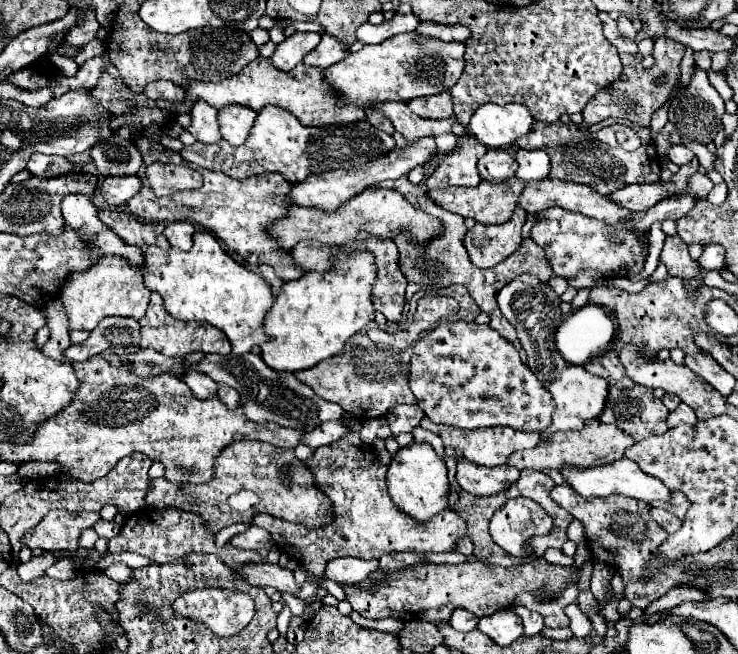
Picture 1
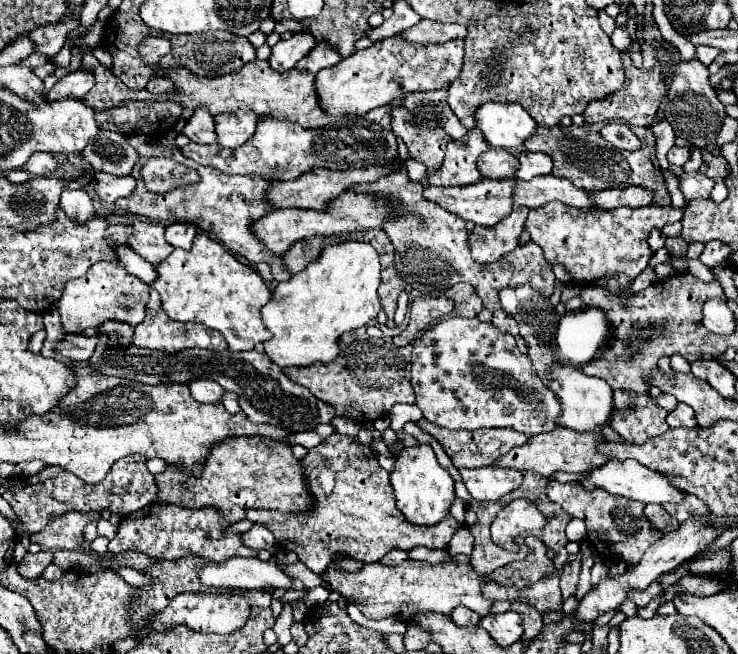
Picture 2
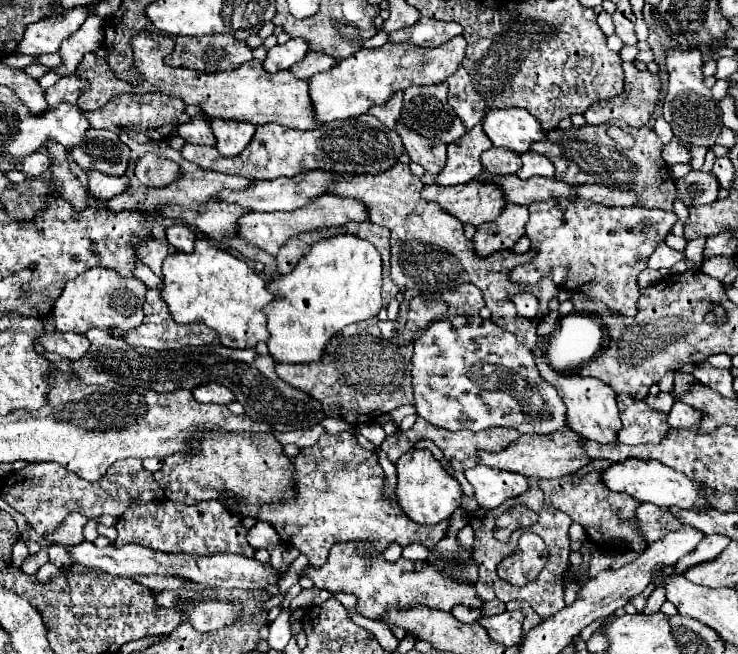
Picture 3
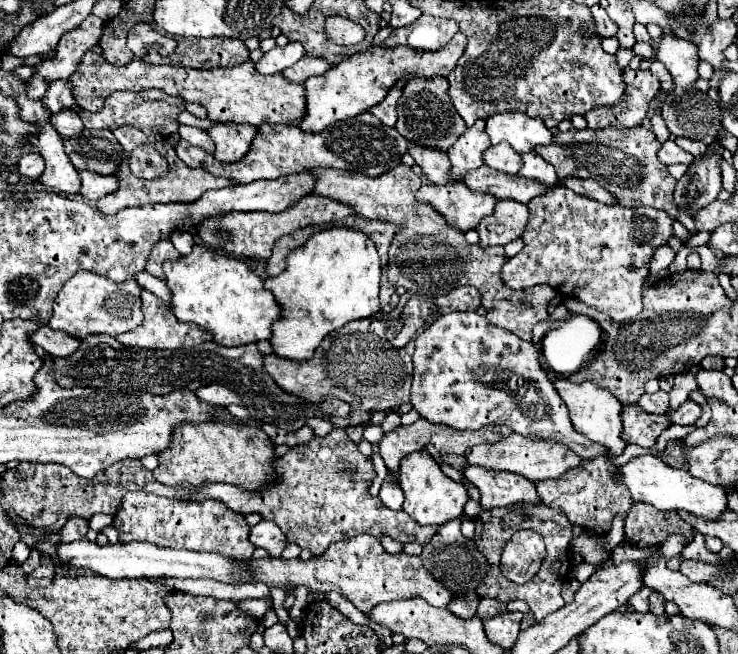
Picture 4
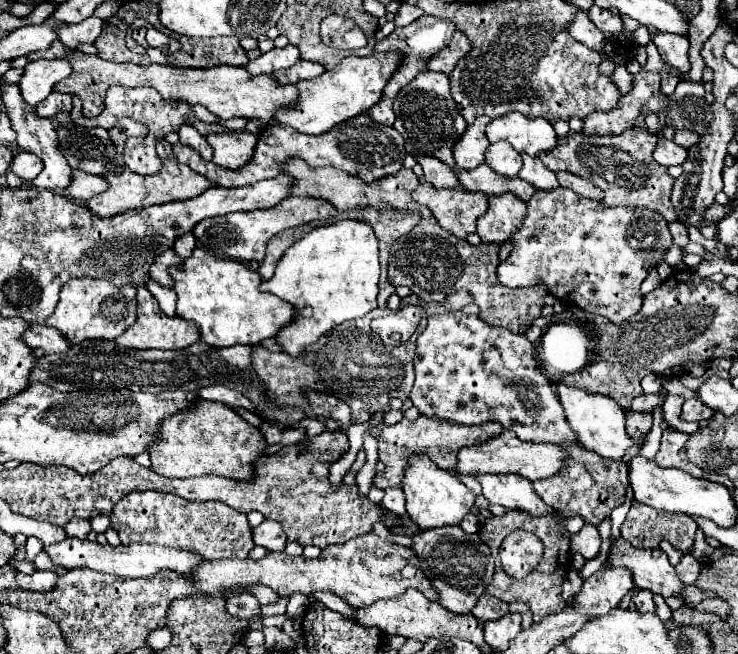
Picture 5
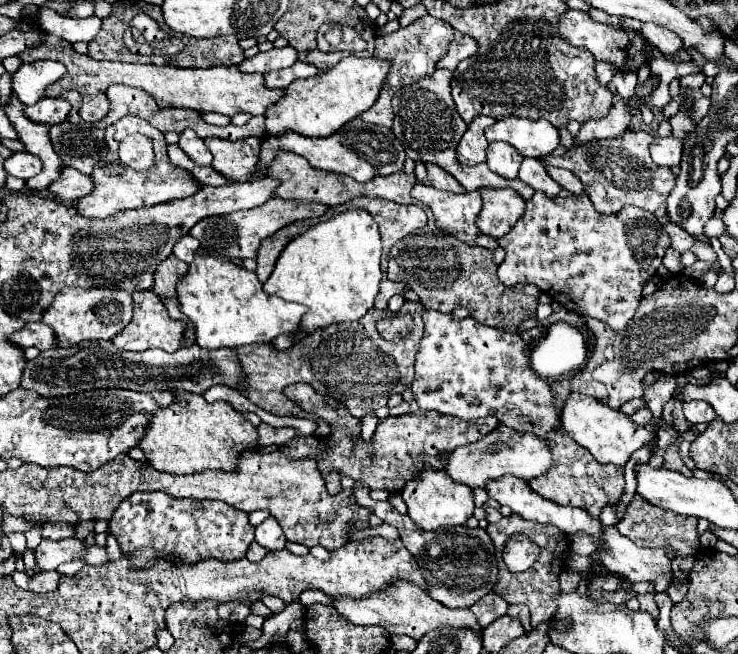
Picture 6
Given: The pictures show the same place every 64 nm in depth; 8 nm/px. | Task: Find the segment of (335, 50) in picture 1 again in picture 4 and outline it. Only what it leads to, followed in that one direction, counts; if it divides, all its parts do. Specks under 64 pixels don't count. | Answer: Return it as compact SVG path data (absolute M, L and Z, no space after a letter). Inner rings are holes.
M304 56L302 60L298 60L292 68L286 68L282 72L282 76L290 82L296 82L296 84L302 84L304 80L312 78L312 76L320 76L324 74L326 70L330 68L328 62L324 62L322 58L310 58L310 56Z

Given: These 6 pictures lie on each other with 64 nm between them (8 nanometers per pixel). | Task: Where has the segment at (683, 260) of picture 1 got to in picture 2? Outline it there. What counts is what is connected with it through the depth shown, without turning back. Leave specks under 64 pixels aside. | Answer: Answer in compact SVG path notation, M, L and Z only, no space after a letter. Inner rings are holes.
M681 237L668 238L668 240L666 240L666 248L670 250L670 254L682 256L682 254L686 254L688 243Z

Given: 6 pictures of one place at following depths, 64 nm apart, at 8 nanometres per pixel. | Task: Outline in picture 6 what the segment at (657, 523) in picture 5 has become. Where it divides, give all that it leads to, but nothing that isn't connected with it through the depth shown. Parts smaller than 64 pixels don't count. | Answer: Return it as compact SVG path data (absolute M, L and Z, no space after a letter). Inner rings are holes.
M634 494L632 502L626 506L626 512L624 512L622 520L616 524L616 528L620 530L620 534L628 536L632 542L640 544L642 548L666 548L666 546L670 546L670 548L674 548L676 556L694 554L700 546L696 518L682 516L682 514L676 514L676 512L666 510L666 508L658 508L638 494Z

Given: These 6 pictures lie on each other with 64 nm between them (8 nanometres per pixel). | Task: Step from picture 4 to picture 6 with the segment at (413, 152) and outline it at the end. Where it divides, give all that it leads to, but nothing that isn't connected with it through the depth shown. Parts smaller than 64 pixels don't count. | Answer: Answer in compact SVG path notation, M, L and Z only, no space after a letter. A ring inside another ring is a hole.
M426 166L426 170L428 170L428 182L430 182L430 186L434 186L436 190L446 190L446 192L454 192L454 194L466 192L448 172L440 170L438 166Z

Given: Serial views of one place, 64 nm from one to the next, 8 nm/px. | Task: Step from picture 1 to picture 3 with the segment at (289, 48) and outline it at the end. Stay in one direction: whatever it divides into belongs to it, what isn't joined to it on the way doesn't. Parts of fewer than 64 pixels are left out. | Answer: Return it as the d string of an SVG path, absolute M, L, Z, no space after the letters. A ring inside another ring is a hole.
M292 38L282 46L276 44L274 48L268 50L266 60L262 62L264 70L270 74L280 72L280 70L288 70L292 64L300 62L306 56L306 52L308 52L308 44L302 38Z

